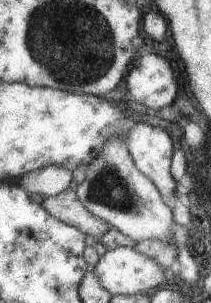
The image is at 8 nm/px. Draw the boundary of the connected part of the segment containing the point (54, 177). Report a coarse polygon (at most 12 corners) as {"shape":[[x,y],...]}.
{"shape":[[51,165],[17,184],[31,194],[54,197],[73,188],[73,171]]}

